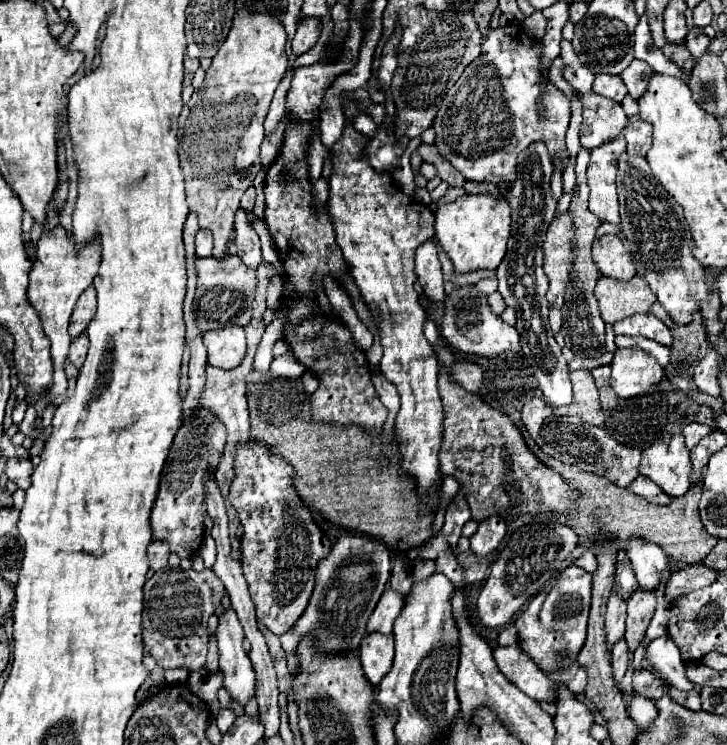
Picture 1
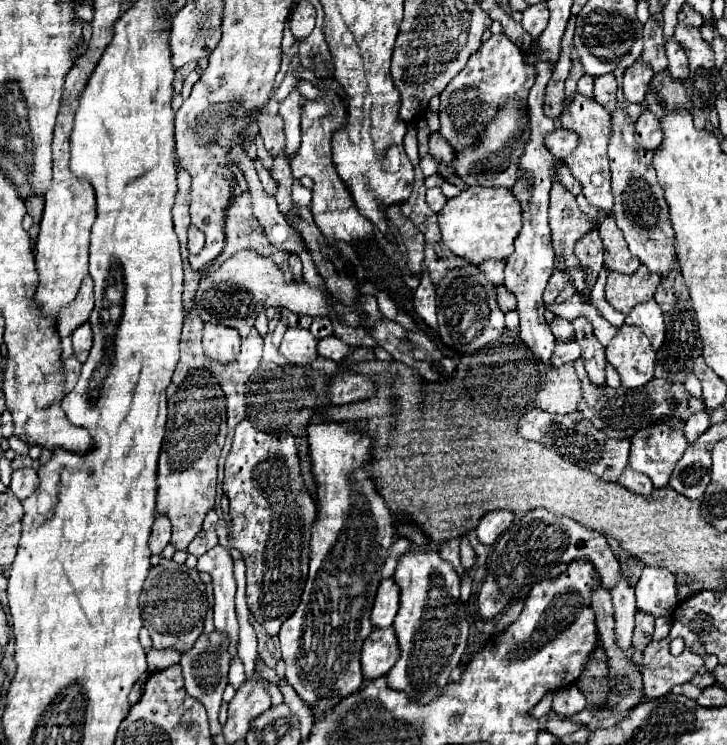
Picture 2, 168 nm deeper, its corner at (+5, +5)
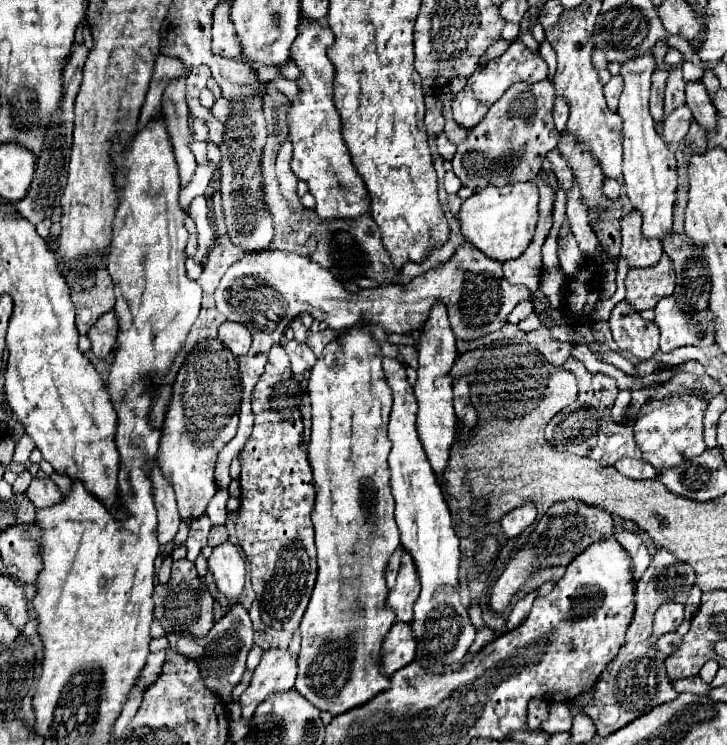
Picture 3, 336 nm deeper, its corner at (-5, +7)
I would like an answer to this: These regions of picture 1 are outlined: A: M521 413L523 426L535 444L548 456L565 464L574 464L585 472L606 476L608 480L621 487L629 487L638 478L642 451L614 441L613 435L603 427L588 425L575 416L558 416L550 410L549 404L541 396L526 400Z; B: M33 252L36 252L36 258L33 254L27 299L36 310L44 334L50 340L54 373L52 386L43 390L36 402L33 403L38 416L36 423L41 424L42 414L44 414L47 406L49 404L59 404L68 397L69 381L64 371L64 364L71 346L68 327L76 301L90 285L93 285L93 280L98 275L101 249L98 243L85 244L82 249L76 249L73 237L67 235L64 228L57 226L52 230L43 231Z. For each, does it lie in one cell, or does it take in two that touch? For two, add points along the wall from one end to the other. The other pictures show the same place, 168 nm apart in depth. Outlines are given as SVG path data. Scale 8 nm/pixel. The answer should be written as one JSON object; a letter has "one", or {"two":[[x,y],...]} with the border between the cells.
{"A":"one","B":"one"}

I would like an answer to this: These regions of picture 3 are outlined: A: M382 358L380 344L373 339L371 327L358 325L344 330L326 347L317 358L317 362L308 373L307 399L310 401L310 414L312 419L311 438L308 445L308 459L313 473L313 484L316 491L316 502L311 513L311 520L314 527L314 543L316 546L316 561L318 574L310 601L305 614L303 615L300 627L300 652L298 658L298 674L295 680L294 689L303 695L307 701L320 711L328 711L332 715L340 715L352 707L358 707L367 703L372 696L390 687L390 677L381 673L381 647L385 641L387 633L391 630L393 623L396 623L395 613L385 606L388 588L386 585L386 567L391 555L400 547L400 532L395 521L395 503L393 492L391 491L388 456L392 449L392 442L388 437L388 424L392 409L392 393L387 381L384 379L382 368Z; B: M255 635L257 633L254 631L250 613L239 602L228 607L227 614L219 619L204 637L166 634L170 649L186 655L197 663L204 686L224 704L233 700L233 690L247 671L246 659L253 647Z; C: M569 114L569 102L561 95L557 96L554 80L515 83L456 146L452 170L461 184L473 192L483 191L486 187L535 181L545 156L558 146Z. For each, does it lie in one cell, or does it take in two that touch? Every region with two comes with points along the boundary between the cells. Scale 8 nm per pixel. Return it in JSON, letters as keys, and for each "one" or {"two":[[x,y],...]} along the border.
{"A":"one","B":"one","C":{"two":[[557,96],[554,99],[551,111],[553,124],[561,132]]}}

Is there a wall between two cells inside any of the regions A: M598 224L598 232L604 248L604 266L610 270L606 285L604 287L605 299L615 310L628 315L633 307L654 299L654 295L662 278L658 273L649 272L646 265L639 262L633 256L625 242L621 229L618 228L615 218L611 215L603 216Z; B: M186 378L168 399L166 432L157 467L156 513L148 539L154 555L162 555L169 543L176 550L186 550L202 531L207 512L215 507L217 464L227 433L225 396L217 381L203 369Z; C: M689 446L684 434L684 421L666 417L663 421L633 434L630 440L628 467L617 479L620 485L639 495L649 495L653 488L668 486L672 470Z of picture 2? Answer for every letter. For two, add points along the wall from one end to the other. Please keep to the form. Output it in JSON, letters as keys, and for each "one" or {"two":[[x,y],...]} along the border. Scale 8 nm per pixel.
{"A":{"two":[[641,263],[631,273],[610,271]]},"B":{"two":[[156,512],[158,511],[163,514],[171,523],[170,542]]},"C":{"two":[[628,467],[630,466],[642,472],[651,481],[653,487]]}}

